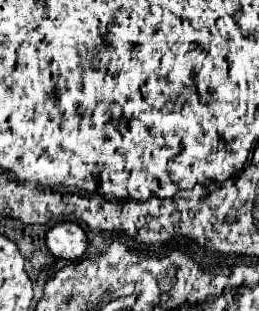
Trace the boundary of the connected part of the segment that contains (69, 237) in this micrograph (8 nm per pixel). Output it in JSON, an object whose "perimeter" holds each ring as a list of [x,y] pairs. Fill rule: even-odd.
{"perimeter":[[[63,221],[47,233],[47,247],[57,259],[81,259],[89,249],[89,239],[79,225]]]}

